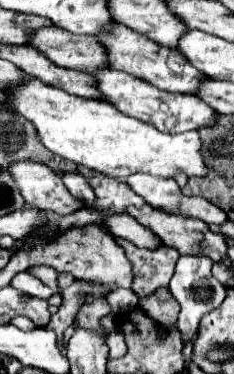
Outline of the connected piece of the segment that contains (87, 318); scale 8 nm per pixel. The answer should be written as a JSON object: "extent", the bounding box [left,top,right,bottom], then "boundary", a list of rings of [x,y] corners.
{"extent":[74,298,110,330],"boundary":[[[94,298],[92,302],[83,301],[80,304],[80,310],[76,314],[76,320],[74,324],[76,326],[86,326],[86,328],[92,328],[92,330],[98,330],[102,328],[100,326],[100,318],[110,314],[110,308],[106,306],[106,300],[104,298]]]}

